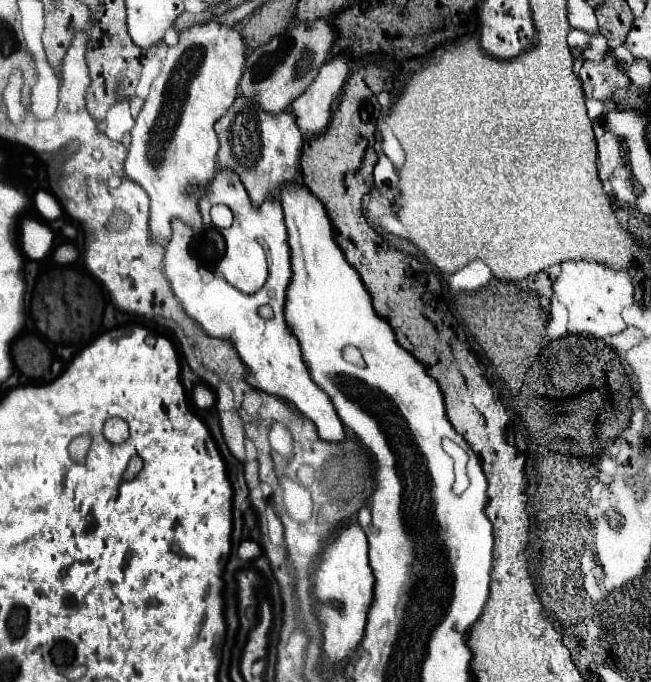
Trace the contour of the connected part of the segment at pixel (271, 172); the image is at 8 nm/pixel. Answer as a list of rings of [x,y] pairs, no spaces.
[[[238,96],[232,108],[214,124],[214,130],[220,138],[218,164],[240,176],[252,204],[258,206],[268,196],[278,198],[278,186],[298,176],[304,138],[296,126],[296,116],[292,116],[292,110],[280,112],[280,116],[268,116],[268,112]]]

